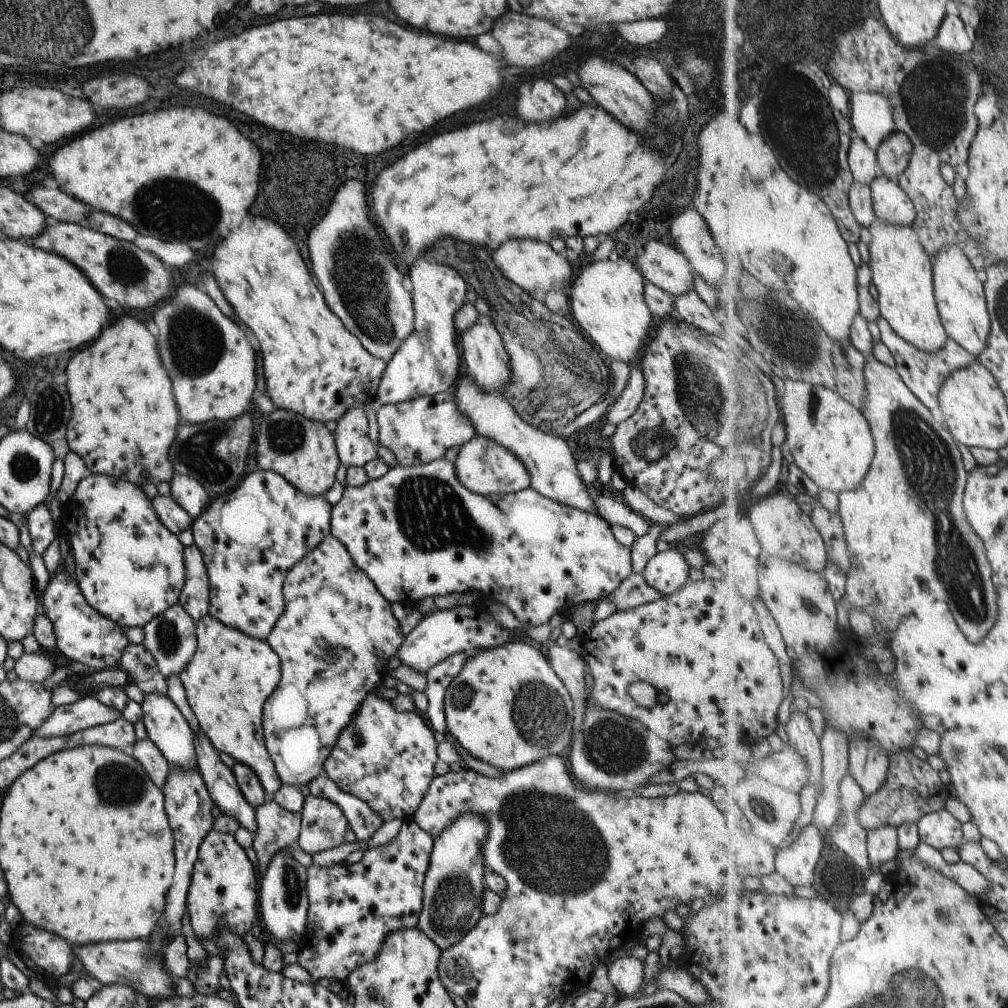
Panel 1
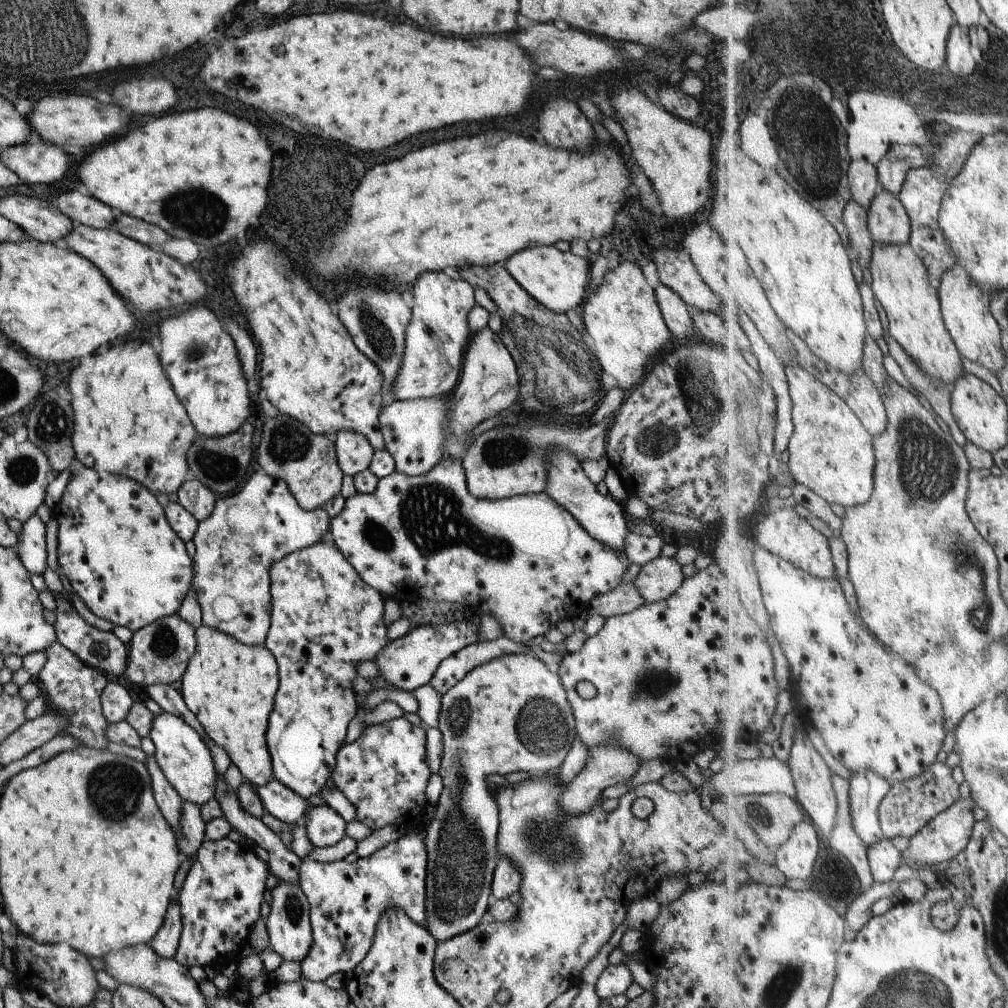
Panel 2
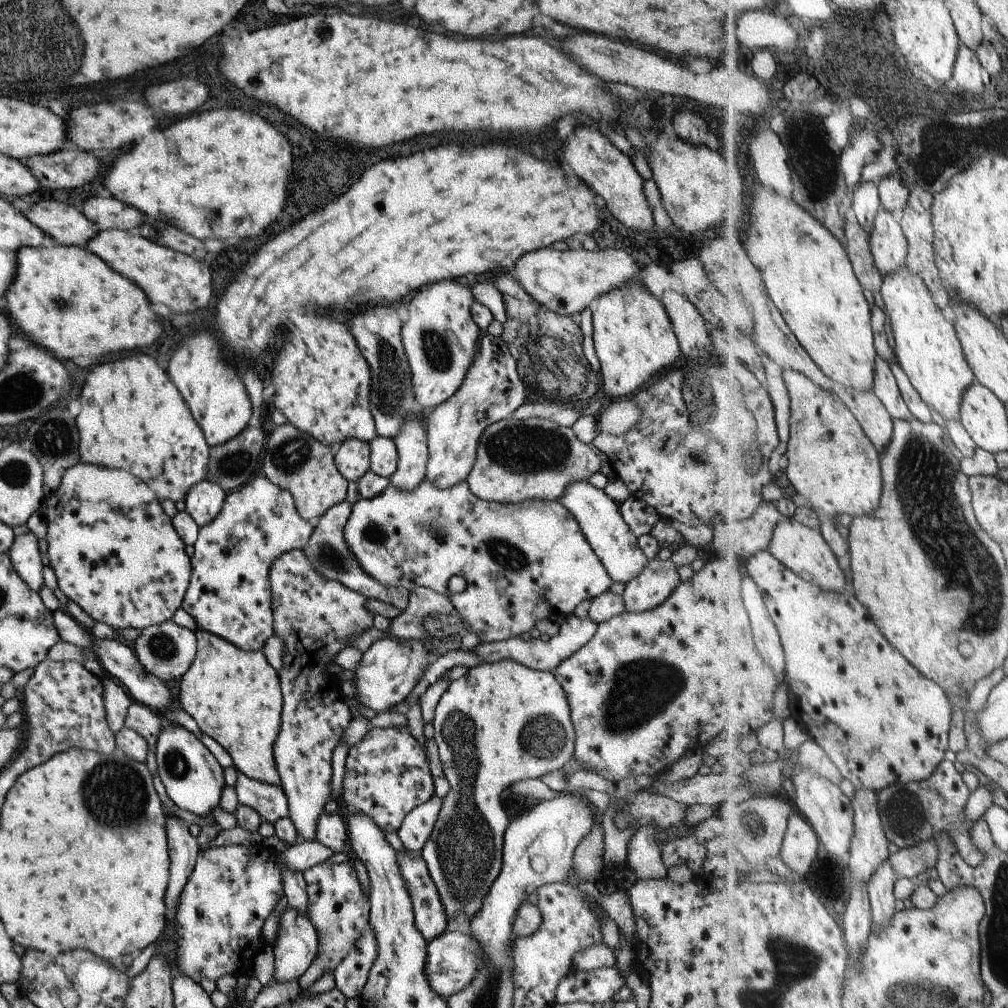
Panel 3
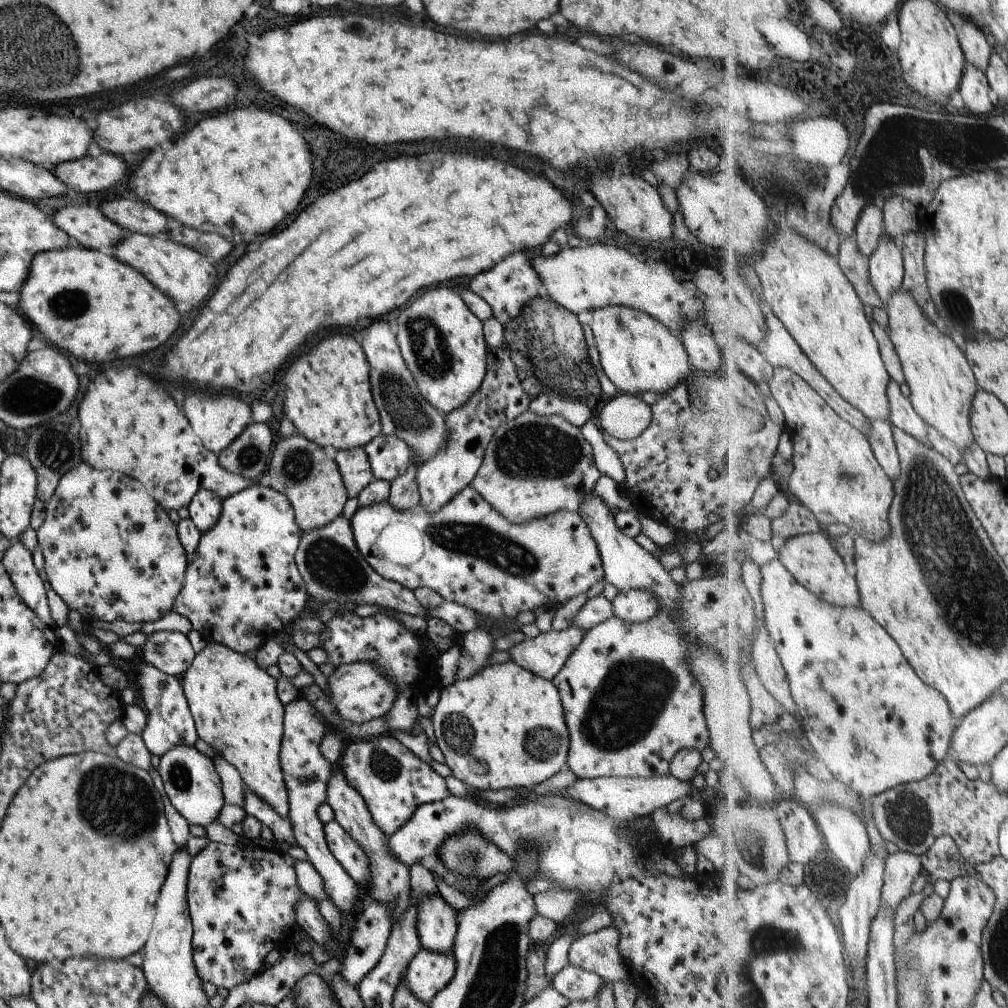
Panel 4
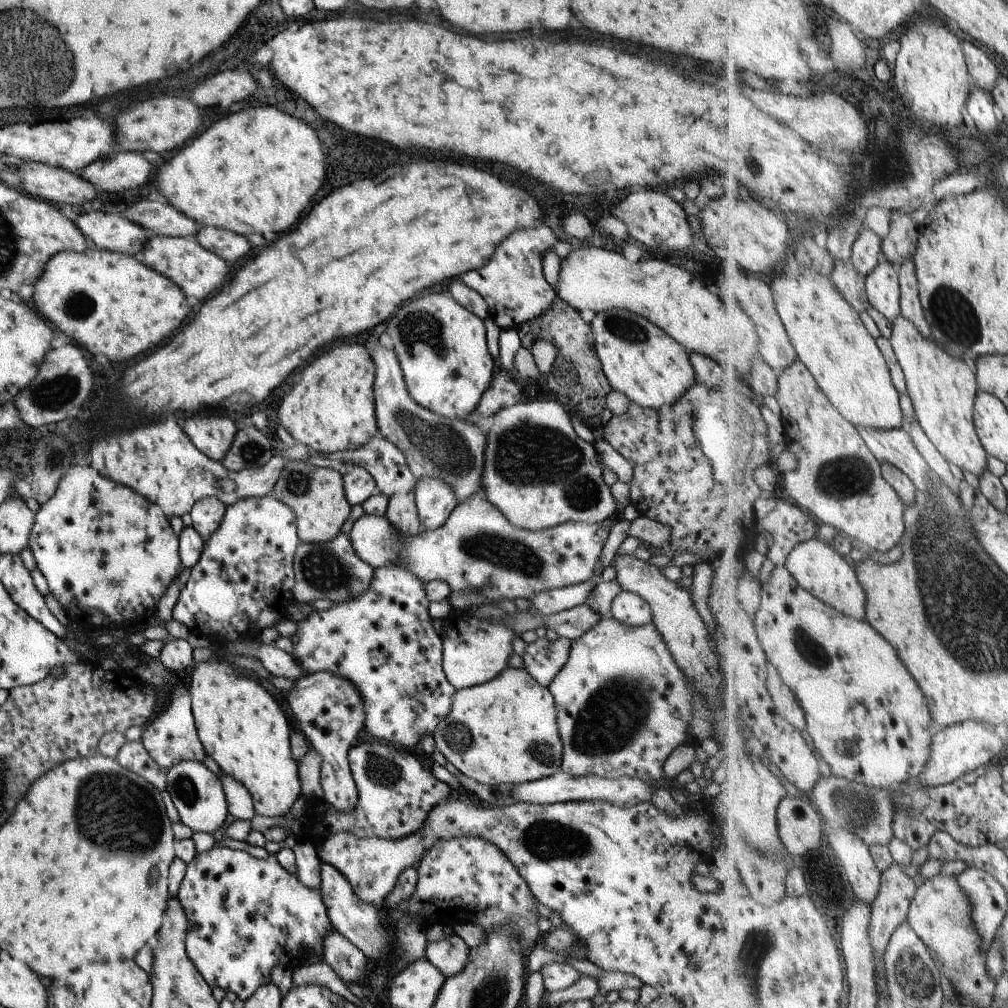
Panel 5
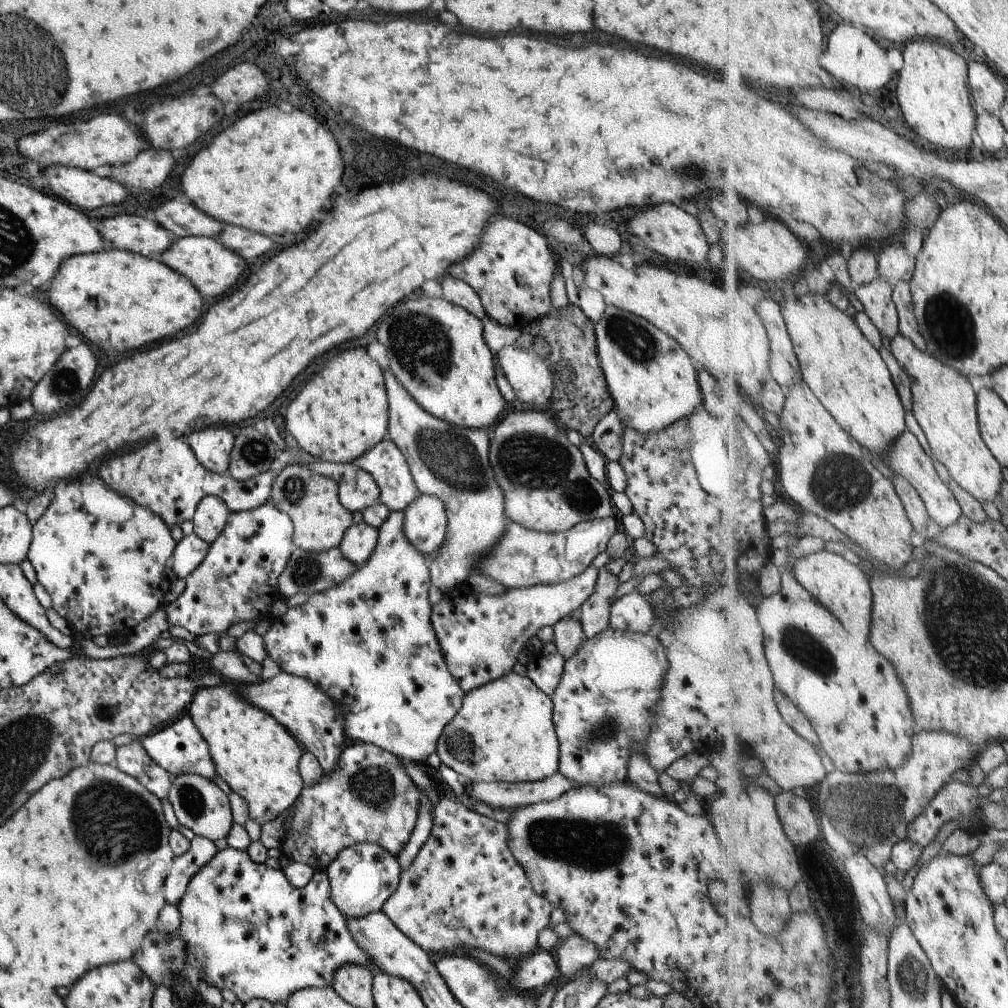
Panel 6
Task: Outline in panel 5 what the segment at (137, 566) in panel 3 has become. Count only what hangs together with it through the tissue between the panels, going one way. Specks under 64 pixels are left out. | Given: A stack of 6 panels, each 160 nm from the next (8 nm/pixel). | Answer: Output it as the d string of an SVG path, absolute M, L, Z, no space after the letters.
M71 466L65 476L59 479L55 487L53 496L41 504L34 514L34 521L28 534L27 547L31 549L36 567L46 580L48 592L51 593L59 604L65 609L69 622L75 624L82 634L88 634L103 626L112 628L122 628L129 631L129 628L143 623L149 616L153 616L156 610L156 604L165 592L165 589L173 582L180 568L180 558L178 555L178 535L171 528L168 518L163 514L159 506L151 504L142 494L129 490L127 486L119 486L117 482L113 484L109 478L99 476L94 468L89 466Z

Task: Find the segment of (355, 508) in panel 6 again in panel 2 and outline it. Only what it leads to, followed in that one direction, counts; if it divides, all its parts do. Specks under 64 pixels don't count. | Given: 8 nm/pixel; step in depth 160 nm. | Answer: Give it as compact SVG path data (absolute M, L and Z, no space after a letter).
M338 430L333 444L335 460L343 475L353 476L368 468L374 450L363 434Z

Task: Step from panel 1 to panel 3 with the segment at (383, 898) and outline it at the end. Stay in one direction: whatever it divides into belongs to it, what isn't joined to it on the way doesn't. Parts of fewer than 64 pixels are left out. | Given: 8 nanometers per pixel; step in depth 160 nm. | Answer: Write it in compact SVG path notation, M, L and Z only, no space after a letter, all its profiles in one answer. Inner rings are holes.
M396 852L397 866L407 889L415 928L426 940L432 941L447 926L437 889L428 875L426 864L419 852ZM323 861L310 866L302 872L307 893L306 917L316 930L318 949L315 958L309 963L307 970L295 980L305 990L324 972L333 972L345 955L355 946L362 932L369 926L368 912L370 902L359 882L355 871L347 863L334 863Z

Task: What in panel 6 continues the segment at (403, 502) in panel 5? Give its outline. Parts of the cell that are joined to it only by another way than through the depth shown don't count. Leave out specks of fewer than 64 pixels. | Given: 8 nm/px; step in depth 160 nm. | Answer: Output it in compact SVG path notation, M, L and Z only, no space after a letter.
M389 511L387 518L378 528L378 537L373 552L358 569L334 587L329 587L320 593L313 593L307 597L305 604L288 608L284 615L273 619L269 630L263 634L264 649L283 673L308 678L318 689L330 696L340 708L344 716L344 735L348 742L371 743L381 750L394 754L401 762L421 764L427 756L436 752L436 744L442 728L453 718L459 710L463 698L463 691L447 670L442 648L437 642L436 634L430 621L430 606L427 590L430 587L430 576L426 560L421 553L407 540L403 532L403 517L401 511Z

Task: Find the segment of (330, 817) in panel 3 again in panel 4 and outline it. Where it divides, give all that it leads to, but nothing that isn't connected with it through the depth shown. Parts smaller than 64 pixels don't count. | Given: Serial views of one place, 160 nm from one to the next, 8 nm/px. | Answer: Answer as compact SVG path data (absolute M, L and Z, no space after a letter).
M329 821L323 825L324 839L333 858L360 888L368 888L370 872L368 858L353 839L337 824Z

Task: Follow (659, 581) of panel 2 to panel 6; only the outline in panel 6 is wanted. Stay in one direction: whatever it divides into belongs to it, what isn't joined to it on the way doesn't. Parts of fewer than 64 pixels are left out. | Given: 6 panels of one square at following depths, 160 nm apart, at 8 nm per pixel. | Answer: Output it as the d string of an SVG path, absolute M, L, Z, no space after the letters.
M637 591L616 598L609 607L608 626L615 630L647 633L655 626L655 616L647 597Z

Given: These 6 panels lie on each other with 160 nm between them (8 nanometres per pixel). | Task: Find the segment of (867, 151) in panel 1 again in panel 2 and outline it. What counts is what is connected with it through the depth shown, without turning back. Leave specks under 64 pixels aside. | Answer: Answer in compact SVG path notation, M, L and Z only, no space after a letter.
M860 158L850 162L848 177L853 200L869 210L881 188L878 168L871 161Z

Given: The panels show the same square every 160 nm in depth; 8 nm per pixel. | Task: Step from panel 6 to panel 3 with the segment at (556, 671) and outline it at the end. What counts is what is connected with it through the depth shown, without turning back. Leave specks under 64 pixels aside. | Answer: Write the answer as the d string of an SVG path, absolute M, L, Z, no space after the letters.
M572 614L559 625L560 629L557 634L552 636L547 642L543 642L539 638L523 641L519 637L509 637L504 641L477 641L475 646L468 652L474 652L483 663L511 659L533 670L549 671L551 668L555 668L565 657L581 648L593 636L597 628L597 624L589 620L589 618L579 619Z

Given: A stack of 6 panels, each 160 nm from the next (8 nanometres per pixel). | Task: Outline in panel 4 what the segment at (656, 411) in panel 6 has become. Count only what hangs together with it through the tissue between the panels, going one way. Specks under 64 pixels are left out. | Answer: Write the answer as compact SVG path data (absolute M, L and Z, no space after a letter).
M615 305L593 309L588 316L600 366L617 394L641 396L644 392L660 393L672 389L691 373L692 368L678 335L650 314Z

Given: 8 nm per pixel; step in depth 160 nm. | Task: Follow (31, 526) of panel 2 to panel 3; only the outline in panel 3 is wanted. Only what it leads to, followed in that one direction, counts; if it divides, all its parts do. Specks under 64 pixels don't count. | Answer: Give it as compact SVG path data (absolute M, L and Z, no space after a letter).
M31 531L14 536L8 550L8 557L17 576L38 594L42 585L41 556L37 547L37 538Z

